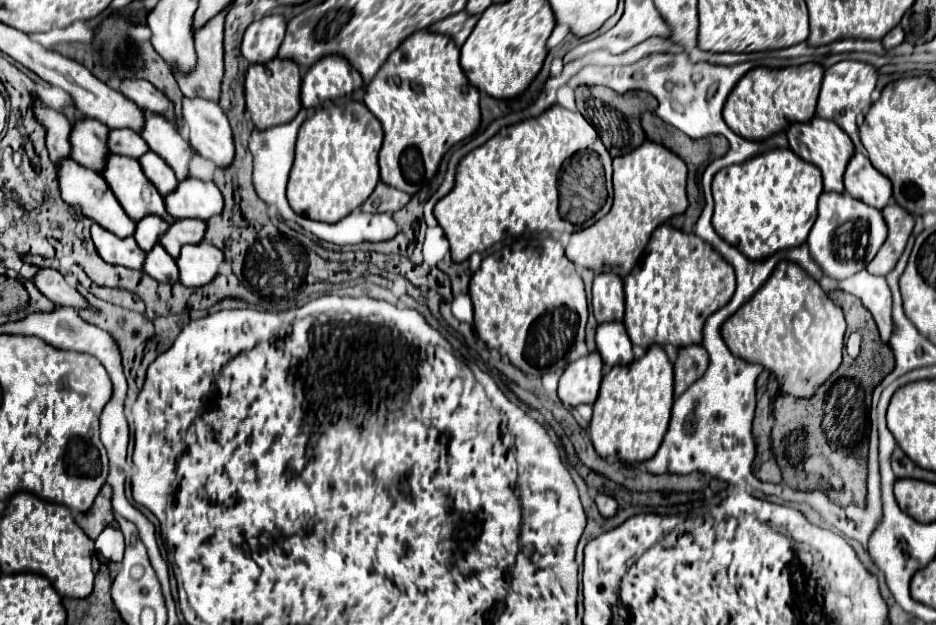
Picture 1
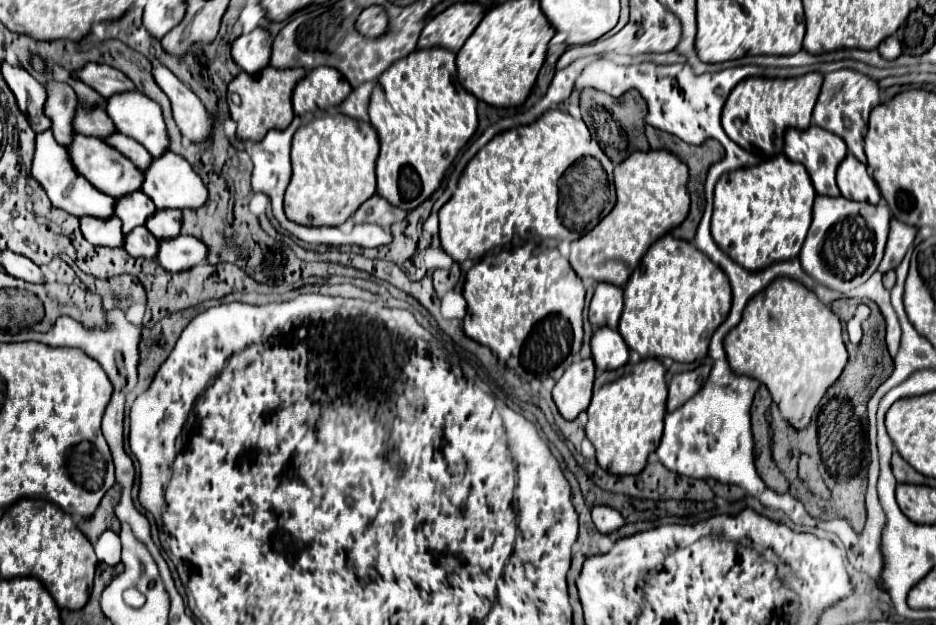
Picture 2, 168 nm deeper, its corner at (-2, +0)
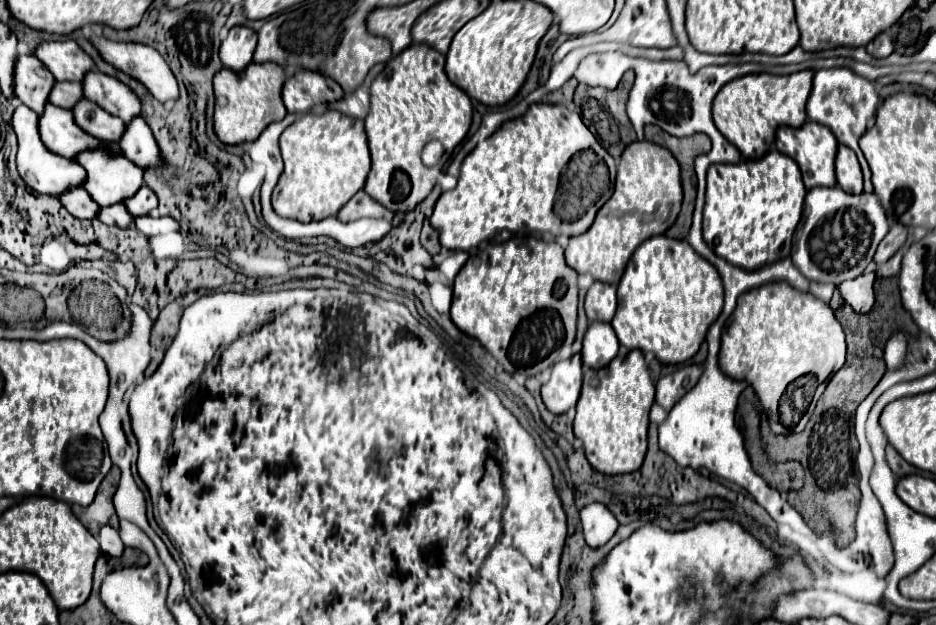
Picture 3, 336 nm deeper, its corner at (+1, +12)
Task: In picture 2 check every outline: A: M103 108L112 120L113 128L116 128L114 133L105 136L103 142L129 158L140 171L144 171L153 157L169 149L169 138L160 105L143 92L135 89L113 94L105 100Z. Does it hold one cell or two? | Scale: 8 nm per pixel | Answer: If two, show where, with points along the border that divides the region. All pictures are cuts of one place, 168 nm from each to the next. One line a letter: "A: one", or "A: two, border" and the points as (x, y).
A: two, border (116, 131), (135, 139), (153, 156)

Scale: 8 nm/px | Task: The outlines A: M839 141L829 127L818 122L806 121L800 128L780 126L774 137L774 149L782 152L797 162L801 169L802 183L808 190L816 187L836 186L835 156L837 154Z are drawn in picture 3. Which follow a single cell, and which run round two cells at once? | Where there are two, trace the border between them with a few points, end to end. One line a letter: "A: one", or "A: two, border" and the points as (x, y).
A: one

